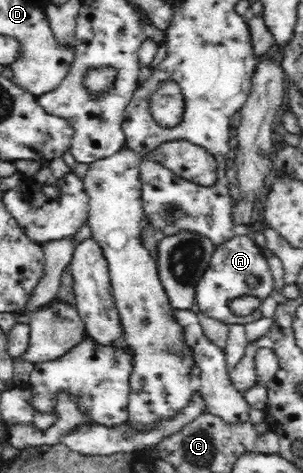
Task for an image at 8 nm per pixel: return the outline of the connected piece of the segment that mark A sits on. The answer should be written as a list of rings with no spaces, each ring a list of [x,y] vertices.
[[[241,231],[233,238],[227,239],[227,242],[218,245],[213,251],[205,272],[202,272],[195,286],[194,304],[197,304],[201,313],[215,320],[225,324],[244,325],[247,324],[247,320],[231,314],[228,309],[229,301],[244,295],[244,291],[265,298],[274,290],[273,277],[265,259],[265,251],[255,244],[251,233]]]

